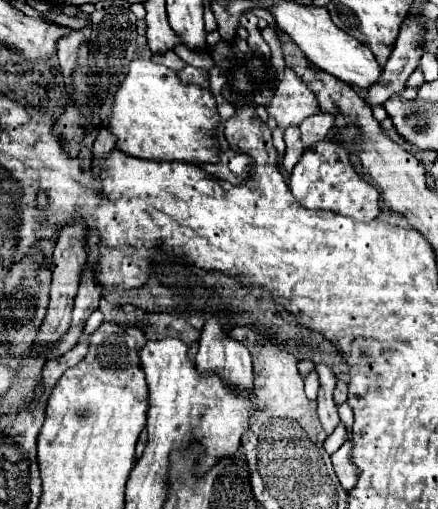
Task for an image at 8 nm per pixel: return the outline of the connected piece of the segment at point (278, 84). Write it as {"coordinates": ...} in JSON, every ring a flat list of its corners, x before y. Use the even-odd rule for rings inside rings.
{"coordinates":[[284,69,278,71,276,81,274,81,274,95,270,99,270,105,266,105,268,117,276,119,278,127,286,129,292,125,300,125,306,117,314,115,320,111,318,99,314,91,294,73,294,69]]}

